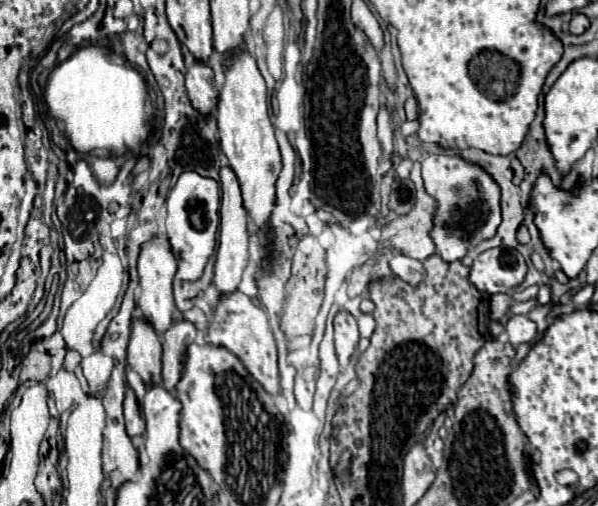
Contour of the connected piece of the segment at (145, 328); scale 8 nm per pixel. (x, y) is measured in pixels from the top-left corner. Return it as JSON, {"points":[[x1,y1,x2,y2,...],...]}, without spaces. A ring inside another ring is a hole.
{"points":[[134,319,132,323,132,335,128,343,128,365,132,367,132,371,136,371,142,377,146,387,162,385,162,339,144,319]]}

